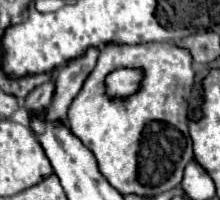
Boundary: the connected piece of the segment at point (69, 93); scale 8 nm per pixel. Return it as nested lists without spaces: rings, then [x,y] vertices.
[[[90,48],[84,58],[68,62],[64,68],[58,70],[56,76],[56,94],[52,96],[52,104],[46,108],[44,118],[48,122],[66,122],[66,112],[76,94],[80,92],[84,80],[92,72],[98,60],[98,50]]]

